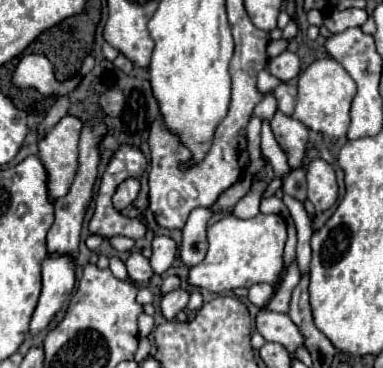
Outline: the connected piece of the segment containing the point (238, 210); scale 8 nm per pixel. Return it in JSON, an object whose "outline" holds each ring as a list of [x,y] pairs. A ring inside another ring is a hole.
{"outline":[[[266,161],[266,167],[264,167],[260,179],[252,183],[250,193],[248,193],[246,197],[242,197],[242,199],[238,201],[238,205],[234,207],[234,215],[244,217],[244,219],[258,215],[258,213],[260,213],[260,211],[258,211],[258,207],[260,207],[260,195],[262,195],[262,191],[266,189],[266,183],[268,183],[272,177],[274,177],[274,171],[272,171],[272,167],[270,167],[268,161]]]}

